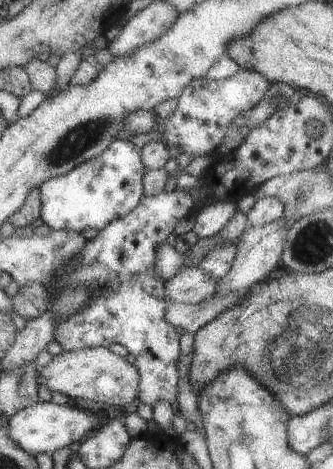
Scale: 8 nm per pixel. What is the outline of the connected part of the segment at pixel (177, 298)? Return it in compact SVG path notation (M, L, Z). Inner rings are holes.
M185 267L169 278L165 297L175 303L195 305L211 299L217 292L218 279L212 278L200 267Z

